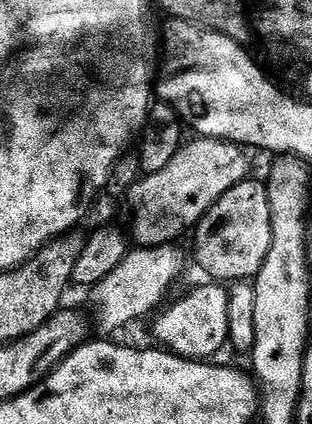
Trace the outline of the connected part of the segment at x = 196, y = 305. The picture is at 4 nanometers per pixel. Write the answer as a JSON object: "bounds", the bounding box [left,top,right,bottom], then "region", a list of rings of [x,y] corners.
{"bounds":[157,283,229,359],"region":[[[205,283],[193,289],[182,301],[171,306],[157,321],[157,337],[170,353],[190,359],[213,359],[229,340],[227,303],[229,290],[221,283]]]}

